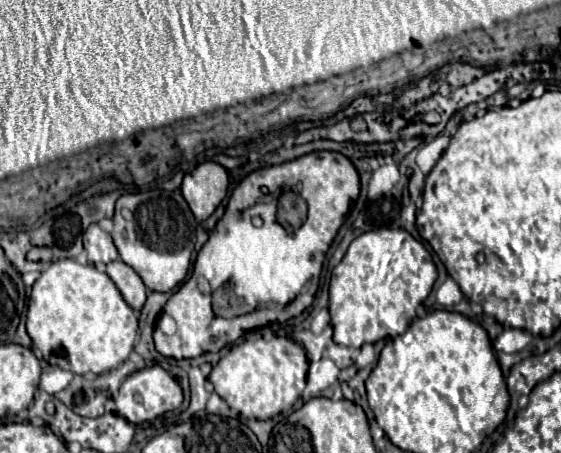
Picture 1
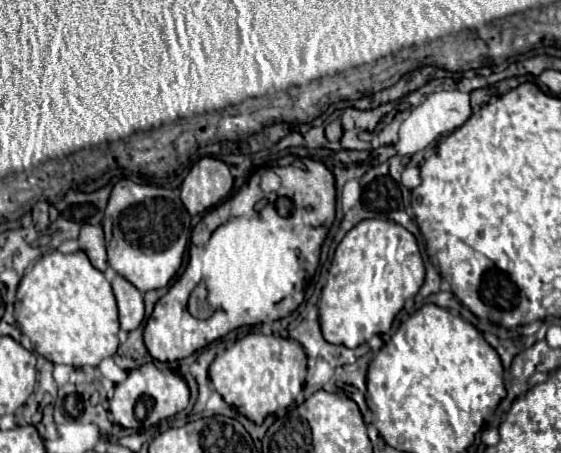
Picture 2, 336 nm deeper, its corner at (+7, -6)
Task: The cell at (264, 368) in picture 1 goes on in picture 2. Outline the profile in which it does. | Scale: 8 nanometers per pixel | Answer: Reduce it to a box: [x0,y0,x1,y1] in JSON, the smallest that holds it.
[209,333,307,425]

